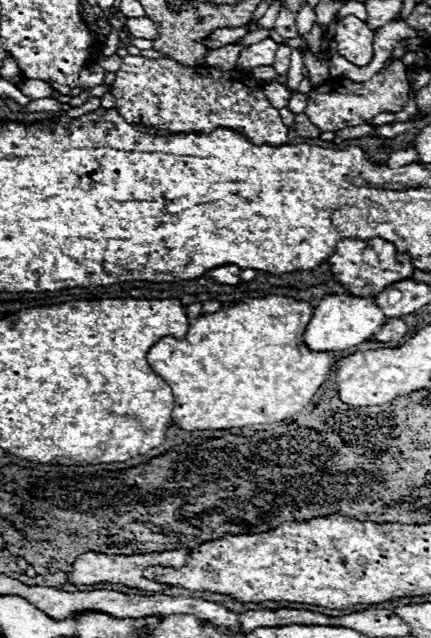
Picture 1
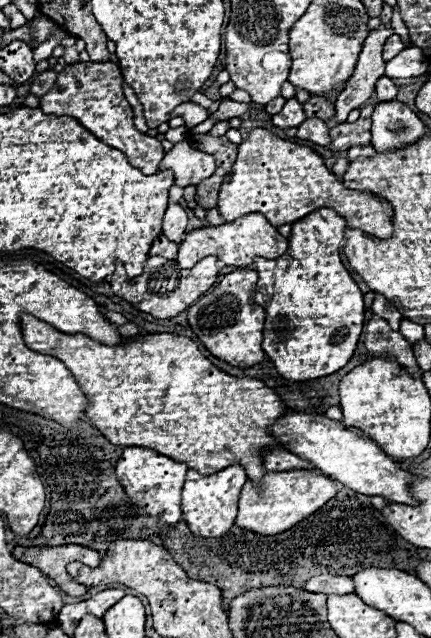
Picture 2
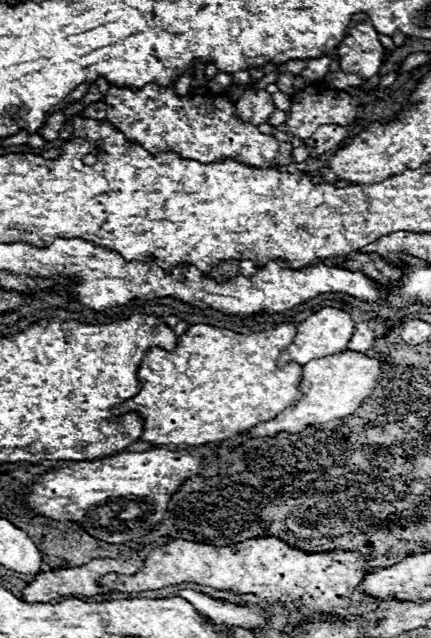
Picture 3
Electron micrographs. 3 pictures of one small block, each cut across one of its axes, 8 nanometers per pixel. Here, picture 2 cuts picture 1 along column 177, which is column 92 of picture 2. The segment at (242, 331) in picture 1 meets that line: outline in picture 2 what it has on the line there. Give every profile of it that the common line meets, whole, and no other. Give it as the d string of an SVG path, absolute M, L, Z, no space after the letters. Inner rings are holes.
M30 314L22 316L22 334L28 348L50 354L66 364L88 398L86 416L92 426L116 446L144 446L156 450L162 456L188 464L188 468L204 476L216 474L234 462L242 462L242 468L248 472L248 480L254 486L258 486L266 474L262 468L264 452L272 448L286 450L268 430L288 410L282 398L258 378L236 378L222 372L198 350L196 342L186 336L146 334L126 340L126 344L120 346L106 346L84 334L62 334Z

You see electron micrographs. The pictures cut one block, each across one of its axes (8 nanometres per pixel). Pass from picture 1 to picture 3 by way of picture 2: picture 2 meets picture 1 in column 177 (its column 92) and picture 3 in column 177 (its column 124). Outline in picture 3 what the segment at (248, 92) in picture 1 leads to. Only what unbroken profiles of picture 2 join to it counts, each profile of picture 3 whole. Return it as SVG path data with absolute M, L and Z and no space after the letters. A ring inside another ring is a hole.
M148 84L140 92L130 88L110 88L104 102L108 122L150 154L162 154L168 146L184 160L192 158L202 164L214 164L230 158L246 166L262 168L278 152L278 142L274 136L260 134L256 126L236 120L234 104L230 104L226 96L176 98L174 88L166 90L156 84Z

